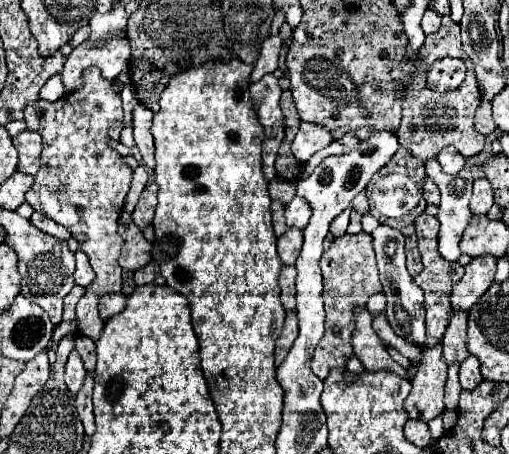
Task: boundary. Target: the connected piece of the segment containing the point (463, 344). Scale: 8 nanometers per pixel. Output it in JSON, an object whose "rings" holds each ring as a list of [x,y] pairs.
{"rings":[[[465,313],[451,315],[451,321],[449,321],[449,327],[445,331],[441,345],[443,345],[443,357],[445,357],[447,365],[463,363],[469,357],[469,351],[467,351],[467,315]]]}

